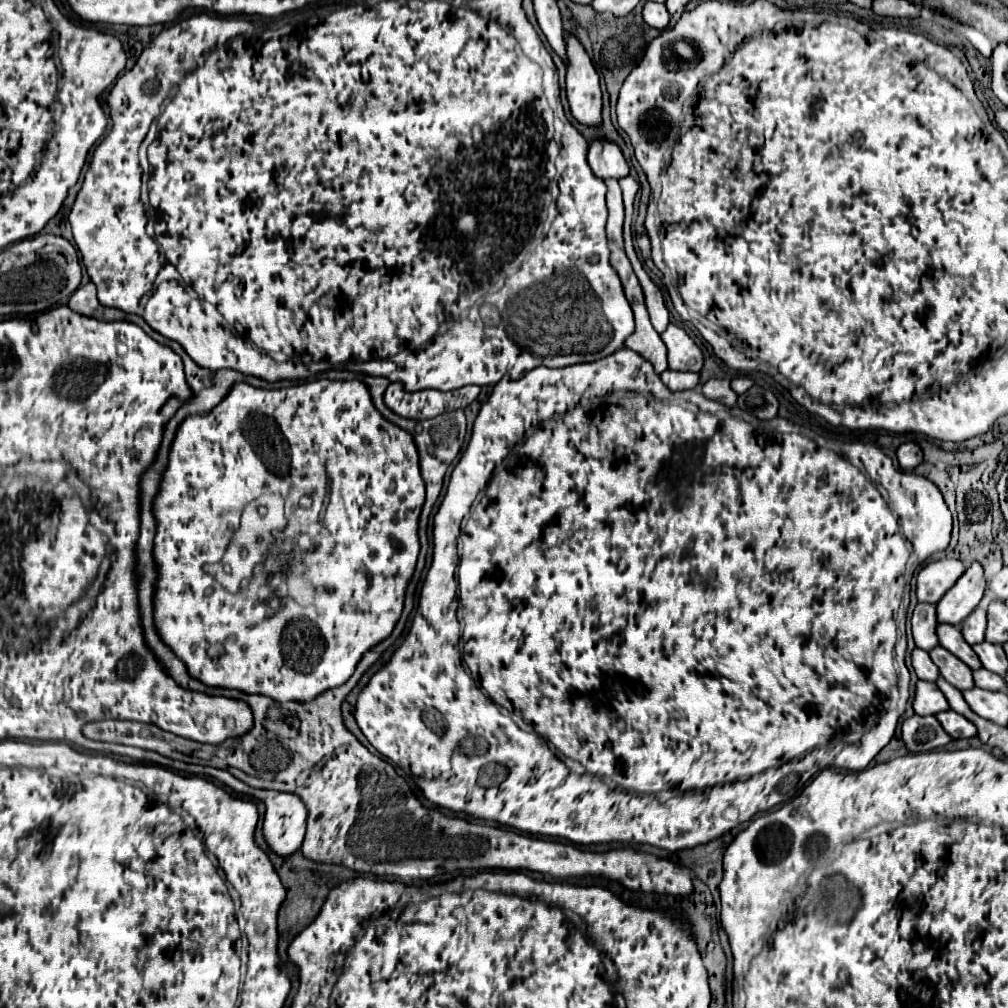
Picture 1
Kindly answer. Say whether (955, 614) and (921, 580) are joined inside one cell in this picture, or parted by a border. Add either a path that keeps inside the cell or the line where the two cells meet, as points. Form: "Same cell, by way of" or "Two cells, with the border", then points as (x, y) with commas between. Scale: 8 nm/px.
Two cells, with the border (935, 604), (938, 604), (944, 593), (959, 580), (967, 566)

